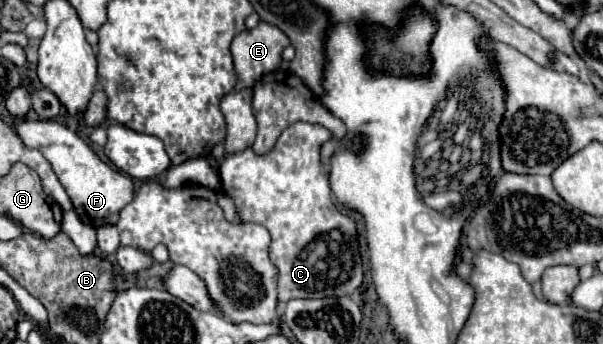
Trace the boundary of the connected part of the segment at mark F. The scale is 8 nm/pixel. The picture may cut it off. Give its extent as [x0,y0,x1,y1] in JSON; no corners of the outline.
[16,119,134,227]

